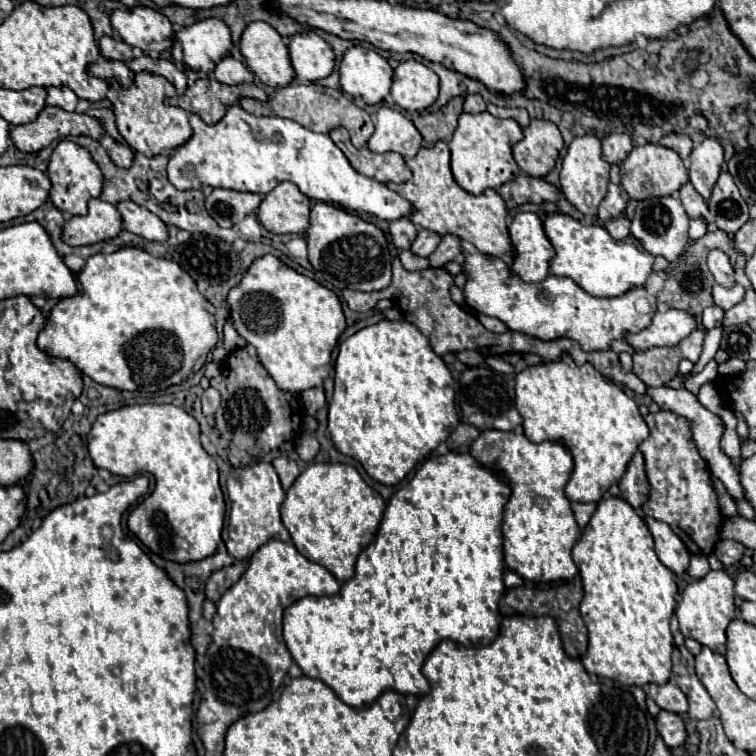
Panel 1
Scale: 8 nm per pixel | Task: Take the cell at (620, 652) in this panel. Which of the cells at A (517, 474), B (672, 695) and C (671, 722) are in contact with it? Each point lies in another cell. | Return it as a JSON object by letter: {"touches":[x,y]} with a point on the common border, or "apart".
{"A":{"touches":[571,555]},"B":{"touches":[657,683]},"C":"apart"}

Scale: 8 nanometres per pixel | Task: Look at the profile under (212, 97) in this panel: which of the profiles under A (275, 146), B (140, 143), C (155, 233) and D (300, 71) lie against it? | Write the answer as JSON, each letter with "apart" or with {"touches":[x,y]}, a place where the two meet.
{"A":{"touches":[214,122]},"B":{"touches":[179,106]},"C":"apart","D":"apart"}

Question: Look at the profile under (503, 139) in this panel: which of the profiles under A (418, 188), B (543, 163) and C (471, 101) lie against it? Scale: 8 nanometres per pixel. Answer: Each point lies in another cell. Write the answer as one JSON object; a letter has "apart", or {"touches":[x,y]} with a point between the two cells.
{"A":{"touches":[457,182]},"B":{"touches":[513,155]},"C":{"touches":[474,113]}}

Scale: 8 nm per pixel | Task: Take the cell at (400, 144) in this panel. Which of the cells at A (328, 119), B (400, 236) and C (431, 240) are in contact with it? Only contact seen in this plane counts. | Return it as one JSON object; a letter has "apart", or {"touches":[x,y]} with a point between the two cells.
{"A":{"touches":[373,131]},"B":"apart","C":"apart"}

